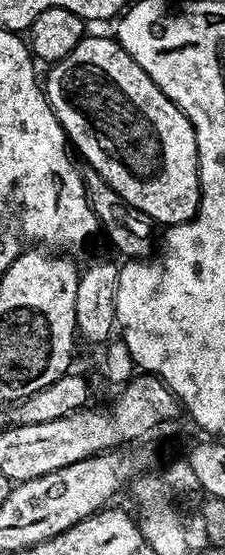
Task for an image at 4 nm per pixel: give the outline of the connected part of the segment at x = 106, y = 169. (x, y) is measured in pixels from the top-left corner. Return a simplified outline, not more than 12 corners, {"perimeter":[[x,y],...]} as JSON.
{"perimeter":[[118,39],[45,79],[74,151],[156,225],[199,211],[195,127]]}

